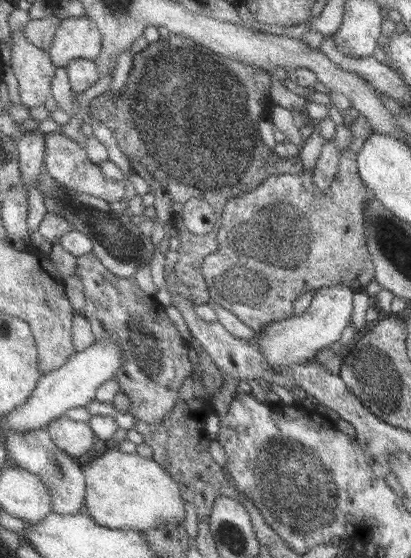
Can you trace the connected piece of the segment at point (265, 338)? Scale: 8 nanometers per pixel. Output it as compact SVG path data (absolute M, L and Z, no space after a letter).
M348 285L317 288L308 307L298 317L290 316L284 320L278 320L268 324L262 332L258 332L258 342L254 343L268 359L268 365L276 371L278 367L304 363L314 358L321 349L328 348L337 342L346 324L350 322L354 293Z

